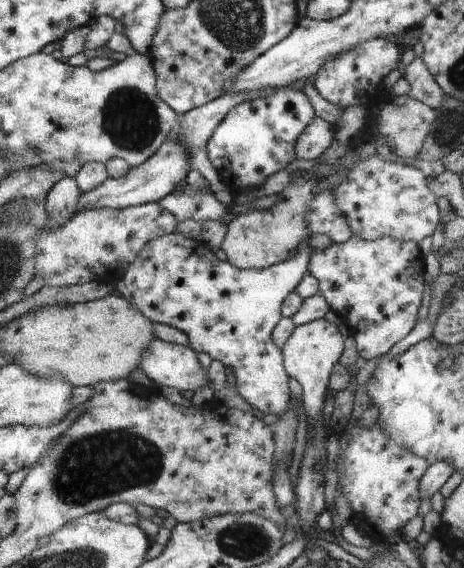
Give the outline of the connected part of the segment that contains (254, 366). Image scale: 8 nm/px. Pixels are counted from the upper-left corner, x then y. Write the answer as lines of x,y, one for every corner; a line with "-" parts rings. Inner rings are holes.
172,233
164,235
156,239
152,239
146,246
141,248
140,254
133,260
132,266
126,270
123,277
113,282
114,289
125,297
127,301
135,305
147,318
154,323
162,323
177,329
180,332
185,332
189,338
189,346
192,347
197,353
206,353
214,361
220,361
224,363
225,367
230,367
236,376
236,391
244,397
248,404
251,404
256,410
260,410
262,414
277,414
283,413
286,410
292,408
289,404
291,401
291,392
289,389
290,378
286,374
286,369
283,365
283,354
281,349
274,344
271,339
272,331
278,324
281,317
281,306
286,296
291,292
296,291
298,283
306,276
306,269
309,264
309,256
311,255
312,248
306,246
297,246
298,253
292,259
283,260
281,263
269,266
266,269
241,269
240,267
230,264
228,261
220,261
215,253
213,253
204,243
199,242
196,239
187,239
182,233

